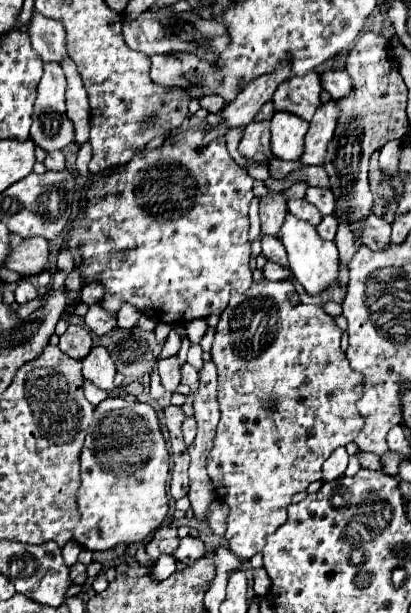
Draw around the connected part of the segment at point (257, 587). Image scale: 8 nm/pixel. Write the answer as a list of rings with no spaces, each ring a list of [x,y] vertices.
[[[263,568],[255,570],[253,574],[253,590],[257,596],[267,596],[267,590],[269,590],[269,576],[265,574]]]

